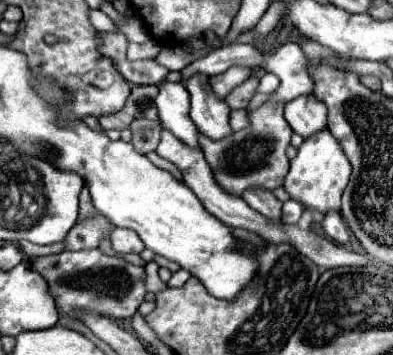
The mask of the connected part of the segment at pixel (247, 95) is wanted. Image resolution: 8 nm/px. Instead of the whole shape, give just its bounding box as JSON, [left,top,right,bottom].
[224,76,258,110]

